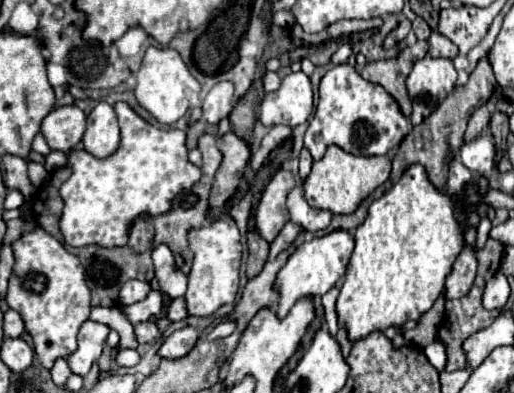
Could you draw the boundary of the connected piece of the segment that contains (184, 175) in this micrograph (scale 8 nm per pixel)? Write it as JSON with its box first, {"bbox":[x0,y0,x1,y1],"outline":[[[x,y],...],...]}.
{"bbox":[59,103,201,247],"outline":[[[115,103],[115,113],[119,117],[121,145],[119,151],[107,159],[97,159],[87,151],[71,151],[69,165],[73,169],[71,177],[61,185],[63,197],[63,213],[59,219],[61,233],[65,243],[71,247],[85,247],[85,245],[99,245],[99,247],[117,247],[129,241],[133,221],[147,213],[147,215],[161,215],[171,209],[175,195],[183,189],[193,187],[201,179],[201,169],[197,169],[187,159],[185,147],[185,133],[179,129],[157,129],[145,119],[141,119],[127,103]]]}

